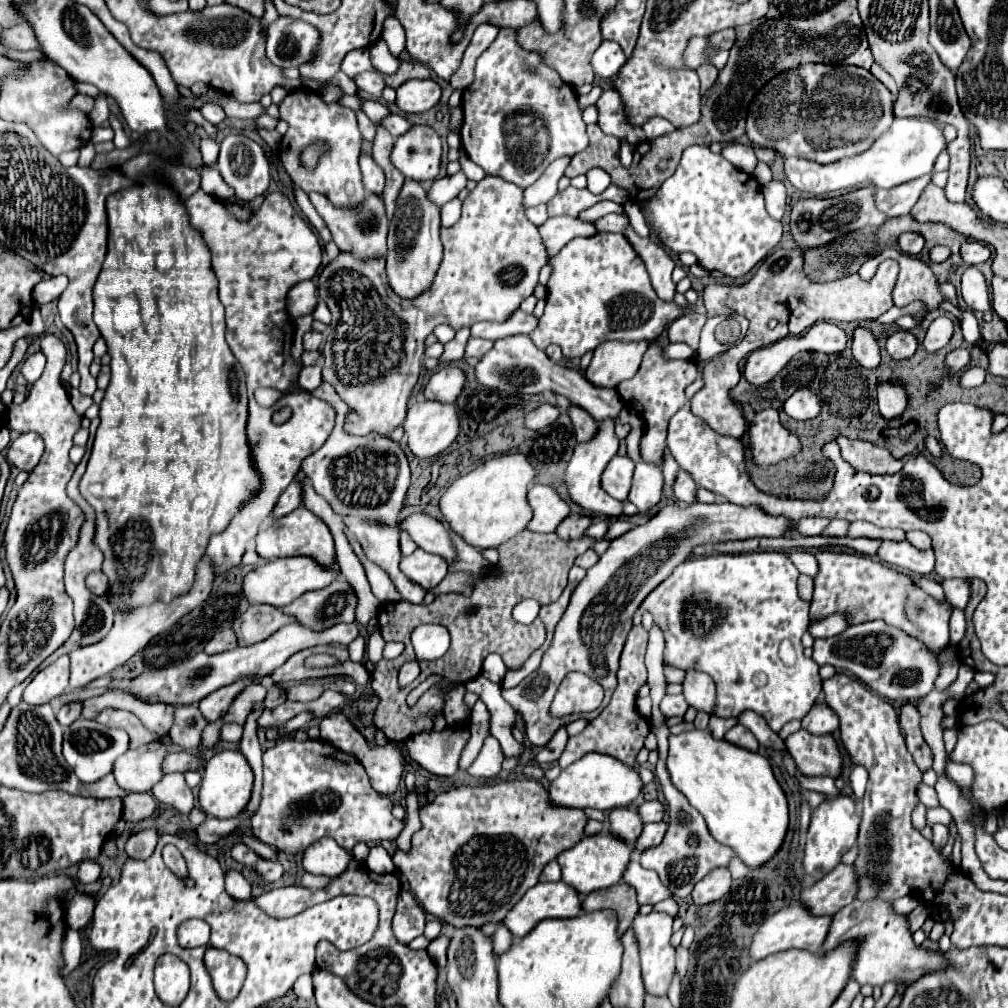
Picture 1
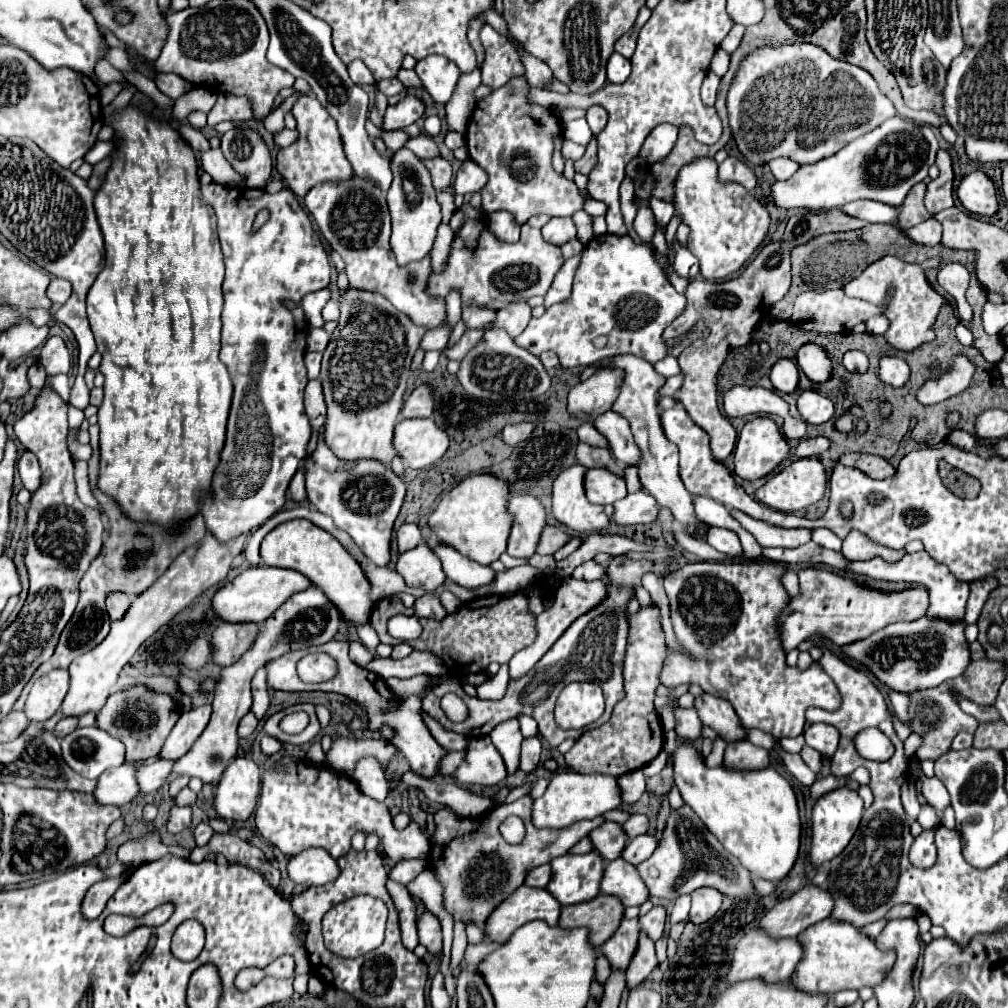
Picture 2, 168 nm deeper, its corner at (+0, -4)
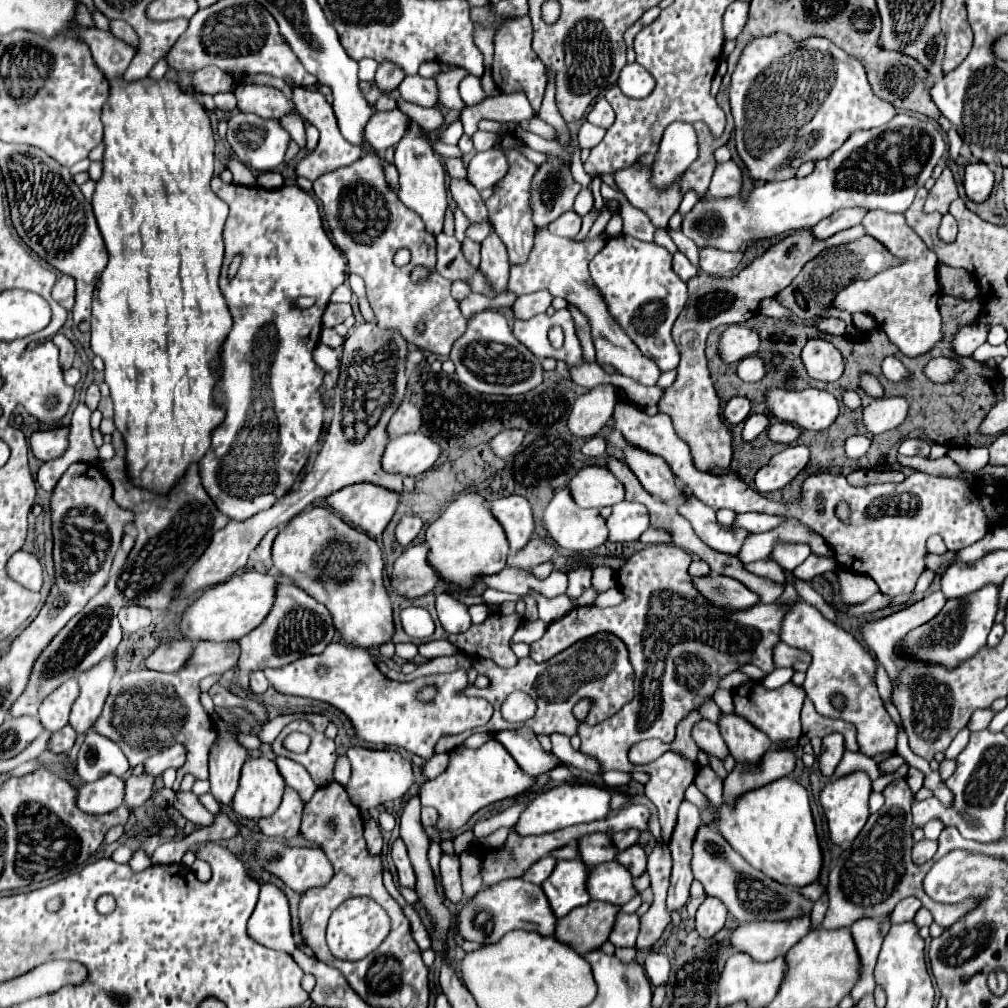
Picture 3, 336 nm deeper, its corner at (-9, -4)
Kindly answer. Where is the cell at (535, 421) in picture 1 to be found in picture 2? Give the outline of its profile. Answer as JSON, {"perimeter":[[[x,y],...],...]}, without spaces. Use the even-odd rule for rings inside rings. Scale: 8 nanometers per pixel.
{"perimeter":[[[521,422],[521,424],[509,424],[503,428],[503,440],[509,444],[509,446],[515,446],[517,442],[523,442],[527,440],[535,430],[535,424],[531,422]]]}

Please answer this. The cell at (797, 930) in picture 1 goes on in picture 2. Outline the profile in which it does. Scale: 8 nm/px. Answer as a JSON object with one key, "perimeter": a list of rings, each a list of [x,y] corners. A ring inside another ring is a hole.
{"perimeter":[[[755,928],[739,940],[733,952],[733,962],[727,980],[729,984],[749,980],[749,978],[763,978],[767,982],[785,982],[795,972],[801,958],[803,958],[803,946],[797,938],[773,938],[765,930],[761,932],[761,928]]]}

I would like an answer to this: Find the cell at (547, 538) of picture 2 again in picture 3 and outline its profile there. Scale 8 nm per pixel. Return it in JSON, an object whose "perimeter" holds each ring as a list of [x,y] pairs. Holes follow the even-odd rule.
{"perimeter":[[[532,538],[520,552],[510,554],[508,566],[512,568],[522,568],[522,570],[532,570],[538,564],[548,562],[554,556],[554,546],[548,544],[542,538]]]}

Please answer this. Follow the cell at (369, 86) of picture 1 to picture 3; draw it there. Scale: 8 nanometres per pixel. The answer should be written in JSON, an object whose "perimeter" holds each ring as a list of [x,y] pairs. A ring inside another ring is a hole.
{"perimeter":[[[406,76],[402,84],[398,86],[404,100],[414,102],[418,106],[434,108],[438,106],[438,86],[434,78],[422,78],[422,76]]]}

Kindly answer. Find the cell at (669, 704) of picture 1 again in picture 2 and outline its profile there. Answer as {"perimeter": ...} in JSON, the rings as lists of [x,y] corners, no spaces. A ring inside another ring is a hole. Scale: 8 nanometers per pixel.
{"perimeter":[[[677,707],[675,718],[677,718],[675,732],[681,740],[691,740],[693,742],[701,736],[701,720],[699,720],[695,708]]]}

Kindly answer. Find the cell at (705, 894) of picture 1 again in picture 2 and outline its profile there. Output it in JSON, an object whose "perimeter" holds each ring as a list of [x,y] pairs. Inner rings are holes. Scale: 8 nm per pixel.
{"perimeter":[[[699,888],[691,894],[691,914],[689,914],[689,920],[693,924],[703,924],[707,922],[719,908],[721,908],[721,902],[723,902],[723,894],[715,888]]]}

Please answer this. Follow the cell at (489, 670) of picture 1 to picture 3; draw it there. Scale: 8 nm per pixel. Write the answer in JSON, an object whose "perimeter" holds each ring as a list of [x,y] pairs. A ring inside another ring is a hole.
{"perimeter":[[[538,619],[536,621],[524,620],[510,640],[510,646],[518,642],[532,644],[540,639],[547,628],[547,624]]]}

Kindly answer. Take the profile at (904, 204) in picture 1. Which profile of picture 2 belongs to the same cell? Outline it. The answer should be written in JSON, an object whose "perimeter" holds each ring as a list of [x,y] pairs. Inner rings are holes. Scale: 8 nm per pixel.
{"perimeter":[[[855,200],[855,202],[845,204],[841,210],[851,214],[851,216],[863,218],[867,222],[885,224],[885,222],[897,220],[899,214],[901,214],[901,208],[903,206],[891,206],[891,204],[883,204],[883,202],[877,202],[877,200]]]}

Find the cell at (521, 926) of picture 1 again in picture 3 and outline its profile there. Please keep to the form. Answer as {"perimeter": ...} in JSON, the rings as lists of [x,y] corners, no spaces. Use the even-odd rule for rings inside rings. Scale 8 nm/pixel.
{"perimeter":[[[508,878],[492,884],[490,888],[482,888],[476,896],[472,896],[462,904],[462,910],[458,914],[458,934],[464,940],[480,944],[494,944],[506,932],[518,928],[528,932],[538,932],[540,936],[552,936],[554,924],[556,916],[552,914],[542,888],[524,882],[522,878]]]}

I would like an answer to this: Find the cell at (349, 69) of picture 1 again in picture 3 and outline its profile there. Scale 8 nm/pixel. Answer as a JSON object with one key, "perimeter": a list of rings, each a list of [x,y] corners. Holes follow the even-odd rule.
{"perimeter":[[[364,58],[364,60],[358,62],[358,66],[360,66],[360,70],[358,70],[358,78],[360,78],[360,80],[366,80],[366,82],[374,80],[374,72],[376,72],[376,68],[378,68],[378,62],[376,62],[376,60]]]}

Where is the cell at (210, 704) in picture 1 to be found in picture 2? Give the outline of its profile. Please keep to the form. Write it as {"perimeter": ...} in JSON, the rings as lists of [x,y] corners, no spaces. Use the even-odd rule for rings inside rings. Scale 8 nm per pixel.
{"perimeter":[[[211,704],[195,706],[189,712],[183,712],[175,728],[171,730],[169,738],[165,740],[165,746],[159,756],[169,758],[169,760],[181,758],[193,746],[193,742],[201,736],[209,718],[211,718]]]}

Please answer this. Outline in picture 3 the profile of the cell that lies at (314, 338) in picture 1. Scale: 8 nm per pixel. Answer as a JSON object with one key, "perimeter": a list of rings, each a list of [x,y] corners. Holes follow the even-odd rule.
{"perimeter":[[[324,328],[324,330],[322,330],[322,336],[320,336],[320,342],[326,344],[326,346],[330,346],[330,348],[338,348],[338,346],[342,346],[344,338],[338,336],[336,330],[332,330],[332,328]]]}

